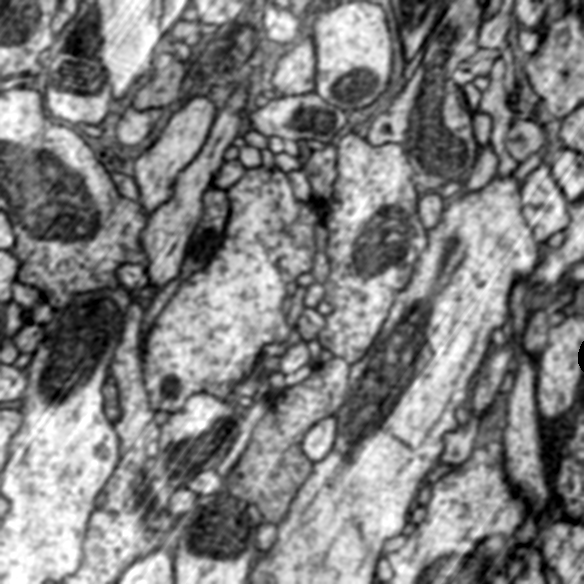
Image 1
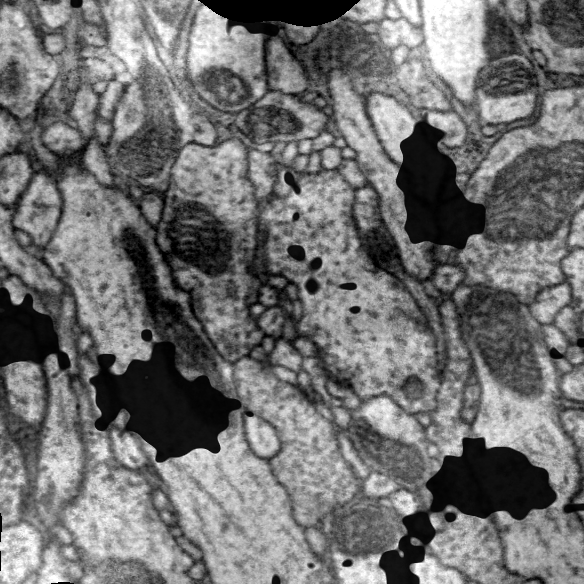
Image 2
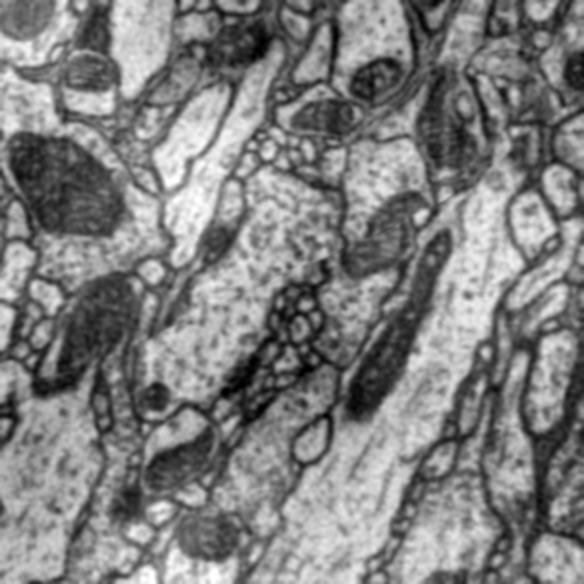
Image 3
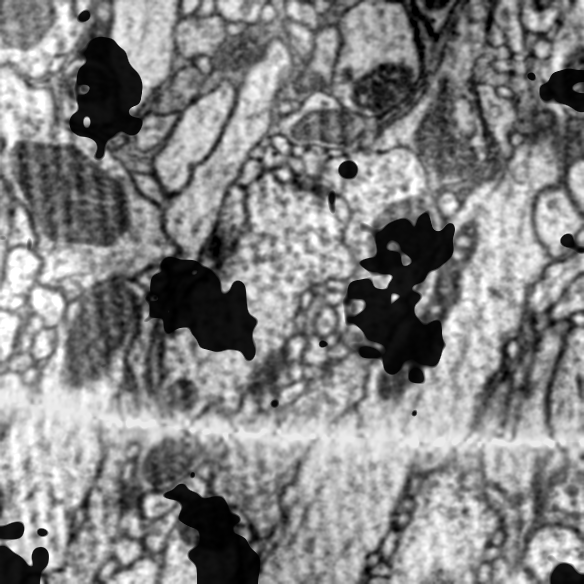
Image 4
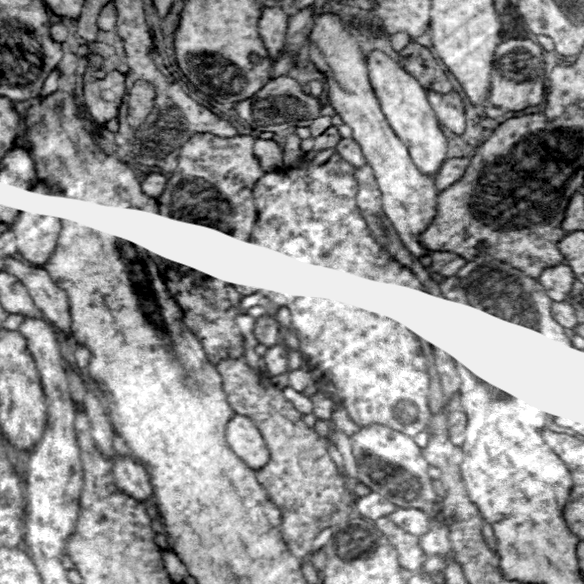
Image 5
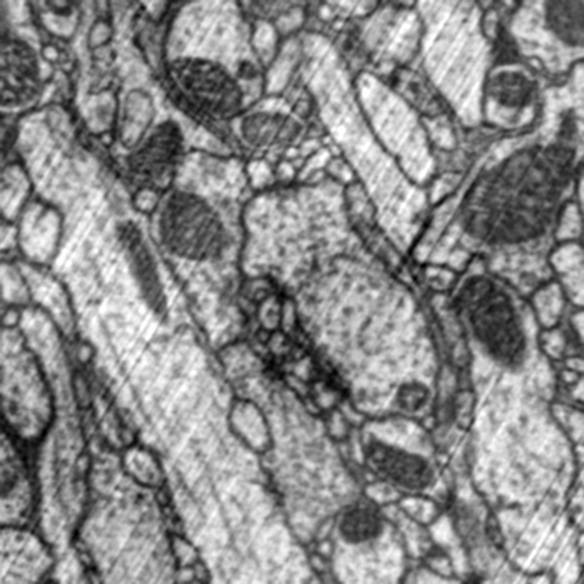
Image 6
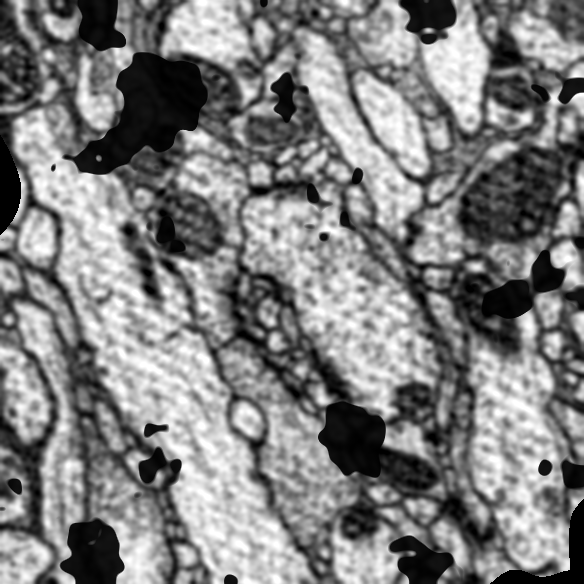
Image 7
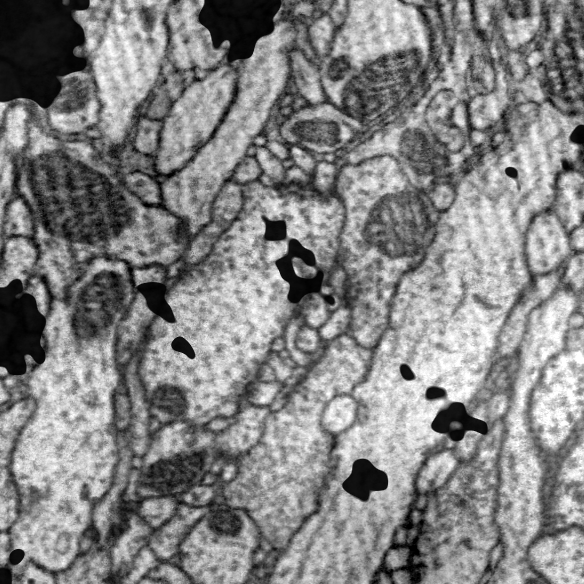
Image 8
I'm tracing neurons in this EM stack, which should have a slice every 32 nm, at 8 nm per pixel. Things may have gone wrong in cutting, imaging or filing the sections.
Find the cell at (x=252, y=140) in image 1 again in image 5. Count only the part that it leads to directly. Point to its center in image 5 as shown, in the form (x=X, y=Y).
(x=322, y=125)

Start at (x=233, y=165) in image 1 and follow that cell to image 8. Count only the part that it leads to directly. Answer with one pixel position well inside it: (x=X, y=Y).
(x=248, y=171)

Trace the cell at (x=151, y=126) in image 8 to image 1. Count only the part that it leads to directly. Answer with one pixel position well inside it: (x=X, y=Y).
(x=132, y=128)

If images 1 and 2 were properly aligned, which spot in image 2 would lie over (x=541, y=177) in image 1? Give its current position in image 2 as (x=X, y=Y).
(x=42, y=177)

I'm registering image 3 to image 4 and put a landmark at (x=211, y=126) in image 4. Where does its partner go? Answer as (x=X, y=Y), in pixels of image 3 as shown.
(x=211, y=118)

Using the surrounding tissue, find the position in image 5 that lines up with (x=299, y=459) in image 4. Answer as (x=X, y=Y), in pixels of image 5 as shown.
(x=265, y=479)

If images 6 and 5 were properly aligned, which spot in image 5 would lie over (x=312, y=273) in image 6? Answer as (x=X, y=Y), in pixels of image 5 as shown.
(x=318, y=258)

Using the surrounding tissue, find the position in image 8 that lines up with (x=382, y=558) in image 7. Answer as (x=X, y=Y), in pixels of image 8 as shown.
(x=201, y=558)

